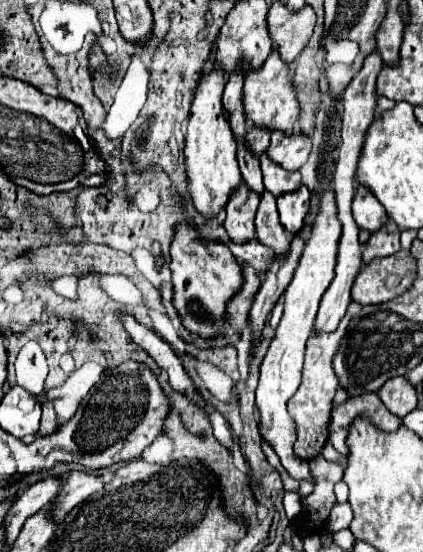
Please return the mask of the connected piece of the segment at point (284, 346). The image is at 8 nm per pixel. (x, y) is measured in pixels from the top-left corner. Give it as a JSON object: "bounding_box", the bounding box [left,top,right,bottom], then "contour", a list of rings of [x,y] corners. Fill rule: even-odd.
{"bounding_box":[257,100,341,482],"contour":[[[331,100],[333,106],[319,106],[319,110],[323,110],[325,118],[321,122],[317,122],[315,126],[319,126],[325,132],[325,140],[323,140],[323,160],[319,162],[315,176],[317,176],[317,188],[315,188],[315,196],[319,200],[319,210],[311,222],[311,234],[307,234],[305,240],[305,248],[303,254],[299,258],[299,266],[295,268],[293,280],[289,282],[285,294],[283,294],[283,302],[285,302],[285,310],[283,310],[283,318],[277,326],[275,338],[271,340],[271,346],[263,358],[261,364],[261,378],[259,378],[259,386],[257,386],[257,408],[259,408],[259,432],[261,438],[275,450],[275,454],[279,456],[281,464],[285,466],[285,470],[289,472],[291,478],[295,480],[309,480],[313,482],[311,470],[309,470],[309,462],[307,460],[299,460],[293,452],[293,444],[297,438],[295,432],[295,422],[287,412],[287,400],[295,394],[295,390],[299,388],[301,382],[301,368],[303,368],[303,356],[305,356],[305,342],[311,336],[313,330],[313,322],[315,322],[315,314],[319,308],[319,300],[325,294],[325,290],[329,288],[331,280],[333,280],[333,268],[337,262],[337,244],[341,238],[341,222],[337,220],[337,206],[335,206],[335,194],[333,194],[333,186],[331,186],[331,172],[333,172],[333,152],[339,144],[339,134],[341,134],[341,114],[337,110],[337,100]],[[331,110],[337,110],[333,116],[327,116]]]}

